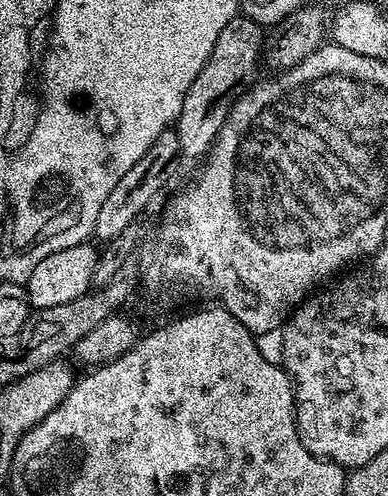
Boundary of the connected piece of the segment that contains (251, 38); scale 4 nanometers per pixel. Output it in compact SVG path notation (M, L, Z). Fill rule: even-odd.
M237 16L229 20L225 28L221 28L221 36L217 36L217 44L213 44L209 60L205 60L205 68L201 68L201 72L197 72L197 80L189 84L189 92L185 92L185 104L181 104L181 112L173 123L173 131L179 141L179 154L183 158L199 160L211 149L211 143L231 111L232 99L240 87L247 84L242 82L249 81L255 69L261 66L264 41L265 34L259 23L246 16Z

